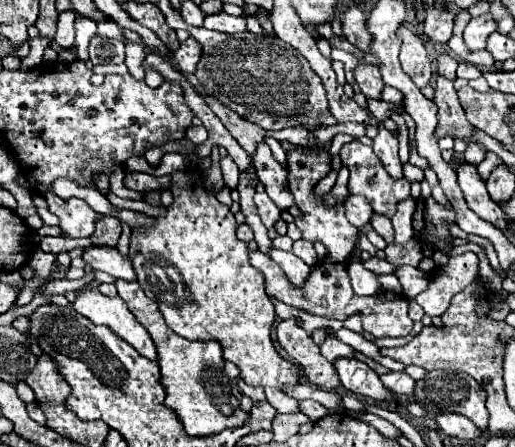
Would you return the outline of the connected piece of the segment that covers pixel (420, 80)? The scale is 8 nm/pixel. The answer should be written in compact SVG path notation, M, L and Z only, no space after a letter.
M400 26L398 28L398 38L402 40L402 48L400 48L400 64L402 64L402 70L422 90L424 86L428 86L430 76L432 76L428 52L426 52L422 40L414 32L410 32L406 26Z

